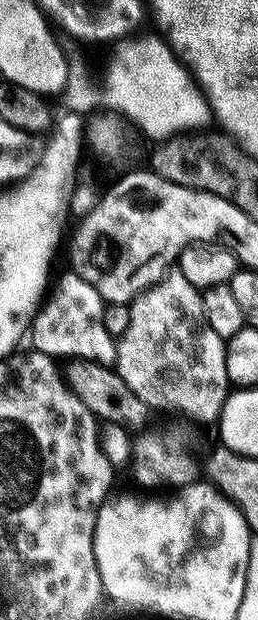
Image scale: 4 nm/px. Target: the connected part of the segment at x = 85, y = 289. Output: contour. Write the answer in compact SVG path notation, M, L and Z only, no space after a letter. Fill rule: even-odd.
M73 270L59 280L49 299L36 312L29 325L30 347L52 358L67 356L71 360L89 360L92 364L111 366L115 363L116 337L109 334L105 315L105 302L85 278ZM52 295L52 296L51 296ZM51 300L51 301L50 301Z

